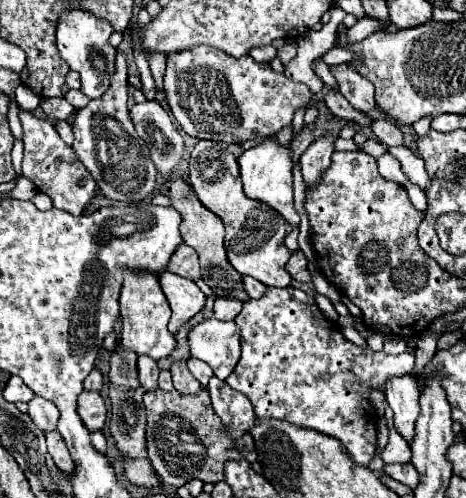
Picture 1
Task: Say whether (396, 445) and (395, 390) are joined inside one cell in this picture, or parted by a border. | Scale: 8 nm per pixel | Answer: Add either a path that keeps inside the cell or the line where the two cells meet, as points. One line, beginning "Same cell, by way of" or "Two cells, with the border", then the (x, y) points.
Two cells, with the border (386, 401), (388, 401), (390, 408), (394, 411), (396, 430), (409, 443)

